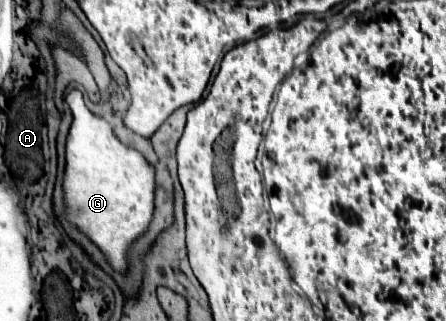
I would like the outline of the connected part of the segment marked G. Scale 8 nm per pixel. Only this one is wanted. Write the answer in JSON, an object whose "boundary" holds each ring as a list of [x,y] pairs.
{"boundary":[[[72,90],[66,98],[74,122],[66,140],[66,178],[64,178],[64,190],[66,190],[66,204],[68,204],[68,220],[82,228],[96,244],[98,248],[110,258],[114,270],[124,272],[126,270],[126,250],[130,242],[142,234],[152,218],[152,206],[154,206],[154,168],[142,158],[142,154],[134,148],[124,146],[112,132],[110,124],[98,116],[94,116],[86,104],[84,96],[78,90]]]}

